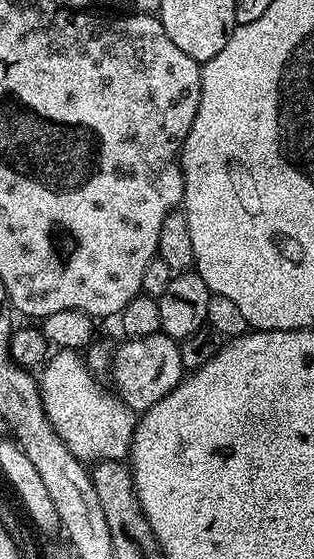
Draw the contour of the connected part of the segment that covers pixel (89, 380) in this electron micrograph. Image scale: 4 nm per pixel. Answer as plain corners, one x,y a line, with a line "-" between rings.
59,348
54,354
41,366
40,388
44,411
56,435
60,435
68,451
72,451
80,462
125,462
134,443
134,429
138,425
139,414
113,392
105,393
102,390
98,382
101,380
86,364
81,352

